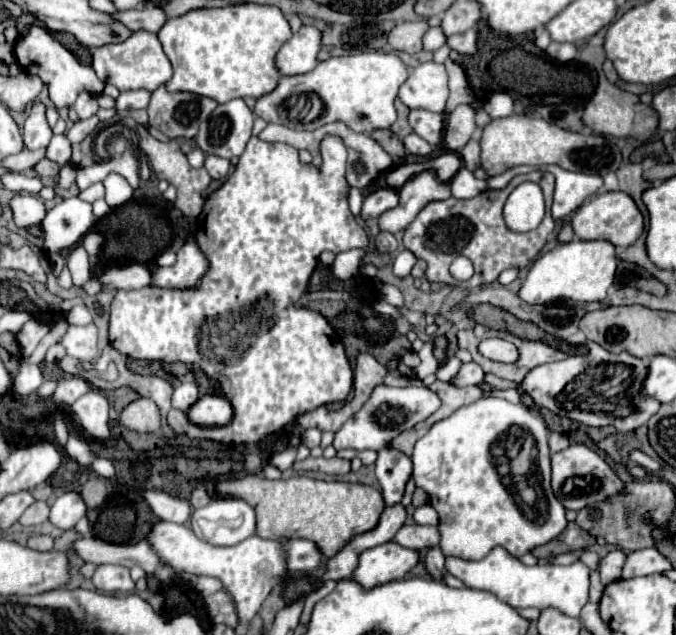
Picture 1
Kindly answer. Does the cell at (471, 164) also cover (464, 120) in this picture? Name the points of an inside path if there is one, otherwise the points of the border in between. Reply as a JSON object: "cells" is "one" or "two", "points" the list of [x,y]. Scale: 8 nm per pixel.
{"cells":"two","points":[[458,153],[470,141],[470,138],[473,136],[473,133],[478,128]]}

